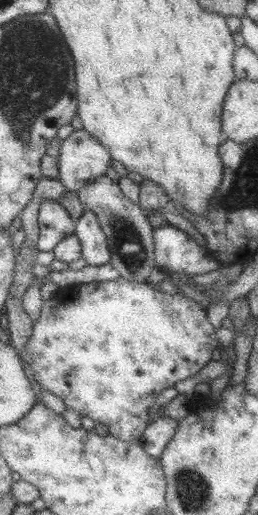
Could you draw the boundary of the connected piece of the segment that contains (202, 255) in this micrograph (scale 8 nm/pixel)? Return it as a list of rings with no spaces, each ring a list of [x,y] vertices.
[[[156,227],[152,230],[155,265],[170,273],[188,273],[189,276],[214,271],[219,261],[194,242],[186,232],[172,227]]]

